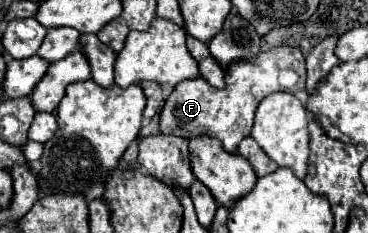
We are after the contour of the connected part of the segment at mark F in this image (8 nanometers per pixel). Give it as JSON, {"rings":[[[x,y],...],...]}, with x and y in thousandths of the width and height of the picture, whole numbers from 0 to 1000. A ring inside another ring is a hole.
{"rings":[[[508,155],[508,206],[519,240],[541,266],[546,326],[524,343],[503,343],[476,369],[465,412],[448,429],[443,472],[432,481],[432,567],[486,592],[535,592],[535,584],[579,584],[601,601],[617,652],[644,652],[644,618],[682,575],[688,489],[704,438],[742,395],[818,395],[829,386],[829,249],[813,206],[764,197],[747,215],[726,215],[704,232],[688,266],[633,266],[611,300],[584,266],[568,232],[563,189],[546,189],[535,163]],[[611,318],[611,352],[606,352]],[[791,326],[791,335],[769,335]],[[606,378],[606,386],[590,386]]]}

